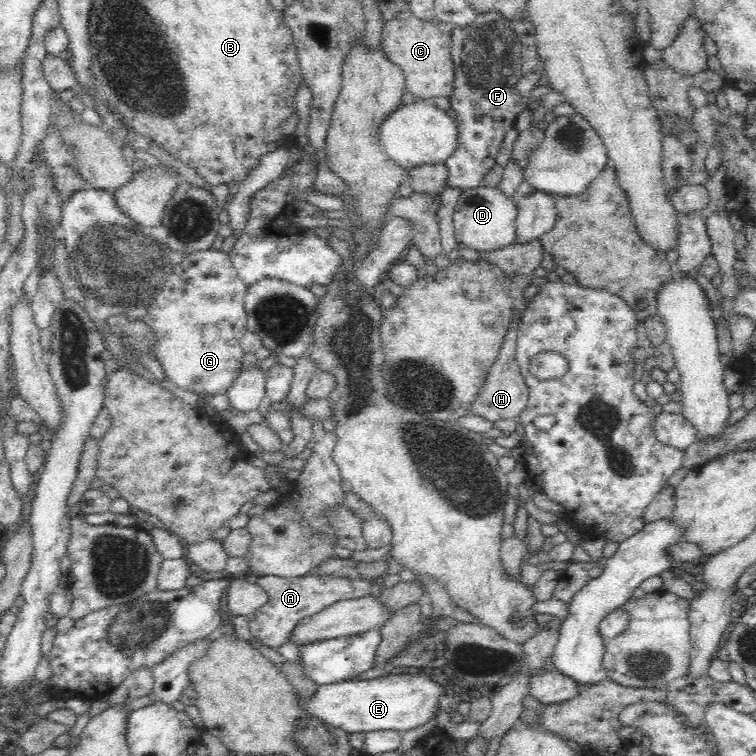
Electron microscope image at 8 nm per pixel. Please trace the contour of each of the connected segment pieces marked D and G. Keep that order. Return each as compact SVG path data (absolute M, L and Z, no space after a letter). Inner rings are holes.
M479 187L464 189L454 208L454 234L457 244L479 252L492 252L516 243L517 201L505 196L497 188Z
M198 250L186 254L179 265L172 266L168 280L162 290L154 297L154 302L147 307L143 322L154 331L154 358L164 369L169 380L182 390L194 392L199 396L226 394L234 380L242 372L240 340L247 331L247 314L245 300L247 286L242 282L233 267L229 255L223 251Z

